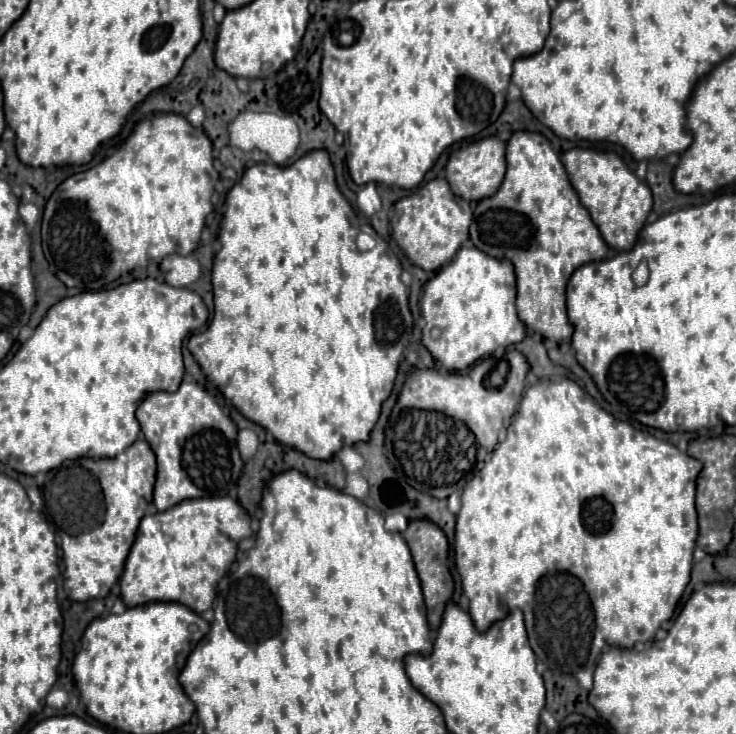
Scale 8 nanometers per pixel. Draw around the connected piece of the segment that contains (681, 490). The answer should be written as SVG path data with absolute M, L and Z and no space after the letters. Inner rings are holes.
M562 378L560 382L538 380L536 384L532 384L522 396L516 418L506 428L506 438L498 442L498 446L492 450L484 466L474 474L474 478L469 479L460 498L462 508L456 516L454 562L460 574L463 594L468 599L468 612L474 626L480 632L484 632L492 622L504 618L504 602L506 602L506 610L520 608L524 612L524 622L534 654L554 674L560 672L574 674L588 666L592 668L602 652L598 648L598 634L608 646L620 646L620 648L632 648L634 644L652 640L656 630L672 618L674 608L682 598L682 592L690 580L692 550L696 546L696 536L698 536L694 492L696 492L696 476L700 470L702 470L700 460L684 454L666 440L636 430L628 422L616 420L612 414L600 408L574 380L570 378Z

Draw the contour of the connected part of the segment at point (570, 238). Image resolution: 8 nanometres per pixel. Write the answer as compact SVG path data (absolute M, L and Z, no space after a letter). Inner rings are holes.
M518 130L510 136L506 146L506 174L502 186L494 196L476 204L474 220L470 226L470 240L482 252L512 262L518 292L516 310L526 328L532 328L544 338L552 338L556 342L570 342L574 326L568 324L570 320L566 316L566 282L582 264L606 258L608 246L602 240L596 224L590 220L590 214L580 204L558 154L542 134Z

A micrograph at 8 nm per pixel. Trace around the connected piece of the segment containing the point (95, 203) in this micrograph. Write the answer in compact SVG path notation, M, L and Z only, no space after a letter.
M154 114L150 118L142 118L134 130L130 132L130 136L120 144L120 148L114 152L114 156L102 160L100 164L96 164L94 168L88 168L86 172L78 172L72 174L70 178L66 178L50 196L50 200L46 202L44 208L44 220L42 220L42 246L44 246L44 256L50 264L50 268L54 270L54 274L68 286L68 288L78 288L82 292L86 290L98 290L104 288L106 284L114 282L120 274L134 270L136 266L148 266L148 248L152 244L152 254L182 254L188 256L194 252L194 248L200 242L200 234L204 228L204 218L210 214L212 210L212 194L214 194L214 184L218 180L218 172L214 170L212 164L214 156L212 156L212 142L210 138L200 130L190 126L190 122L180 116L180 114Z

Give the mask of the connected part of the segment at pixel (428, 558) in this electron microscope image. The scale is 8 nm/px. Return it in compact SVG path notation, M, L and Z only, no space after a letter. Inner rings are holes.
M412 520L408 524L408 528L402 532L402 536L404 536L406 544L410 546L412 560L414 560L418 578L420 578L424 602L428 608L428 624L432 630L436 630L440 626L444 606L452 598L452 590L454 590L454 582L452 582L452 576L448 570L448 540L446 540L444 532L430 520Z

